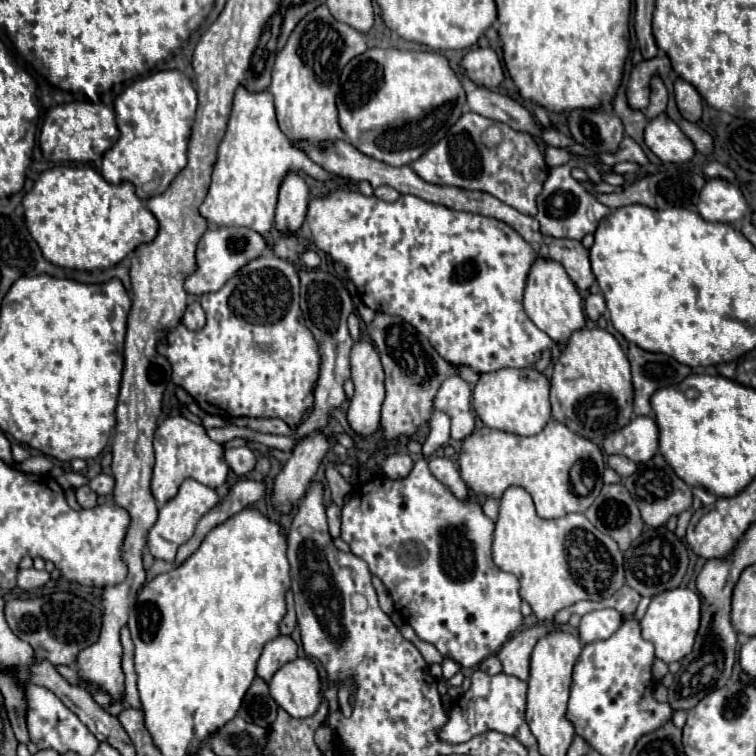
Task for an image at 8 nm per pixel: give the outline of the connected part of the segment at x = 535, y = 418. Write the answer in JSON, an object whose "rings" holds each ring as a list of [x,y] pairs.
{"rings":[[[500,368],[490,374],[480,374],[480,380],[472,394],[472,406],[476,416],[488,428],[506,430],[518,436],[538,434],[550,420],[550,382],[534,368]]]}

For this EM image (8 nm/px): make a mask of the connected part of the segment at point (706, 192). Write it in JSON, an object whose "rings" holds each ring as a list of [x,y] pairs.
{"rings":[[[712,178],[706,182],[696,208],[704,220],[724,224],[732,224],[748,214],[748,204],[740,188],[722,178]]]}

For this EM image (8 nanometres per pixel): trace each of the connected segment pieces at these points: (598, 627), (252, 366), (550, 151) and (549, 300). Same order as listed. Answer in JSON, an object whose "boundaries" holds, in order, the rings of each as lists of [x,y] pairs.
{"boundaries":[[[[614,608],[594,610],[586,616],[582,616],[582,622],[578,628],[580,640],[584,644],[596,642],[596,640],[606,640],[618,630],[618,626],[622,626],[622,616],[618,614],[618,610],[614,610]]],[[[264,254],[248,262],[218,292],[202,294],[200,302],[206,312],[206,326],[198,332],[192,332],[180,324],[168,336],[164,356],[172,364],[172,382],[182,386],[208,414],[222,418],[282,418],[290,428],[300,426],[308,410],[314,406],[314,386],[318,380],[320,356],[300,312],[296,266],[282,262],[282,258],[276,254]]],[[[546,146],[546,154],[544,154],[544,160],[550,168],[554,166],[560,166],[560,164],[566,164],[570,160],[570,154],[568,150],[564,148],[554,148],[554,146]]],[[[538,258],[534,262],[524,290],[524,310],[528,318],[554,342],[568,342],[570,334],[582,330],[586,324],[586,316],[582,310],[582,296],[578,294],[574,282],[568,278],[566,270],[554,260]]]]}

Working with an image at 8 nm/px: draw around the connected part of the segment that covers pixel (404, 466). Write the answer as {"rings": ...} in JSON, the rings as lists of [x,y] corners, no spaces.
{"rings":[[[390,454],[384,464],[382,464],[382,470],[384,474],[390,478],[390,480],[400,480],[400,478],[406,478],[406,474],[410,474],[414,462],[410,456],[406,454]]]}

